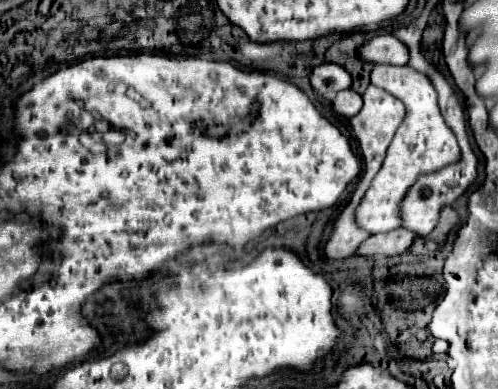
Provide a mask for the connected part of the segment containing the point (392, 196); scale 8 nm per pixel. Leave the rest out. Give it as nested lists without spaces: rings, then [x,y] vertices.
[[[373,65],[371,83],[405,103],[403,123],[397,127],[385,161],[375,175],[371,187],[367,189],[367,195],[363,195],[359,207],[355,209],[355,223],[359,223],[363,231],[385,233],[399,227],[399,201],[403,199],[405,191],[415,183],[415,179],[423,173],[431,173],[449,163],[455,163],[459,159],[459,145],[453,131],[443,121],[437,105],[437,93],[423,73],[407,65]]]

